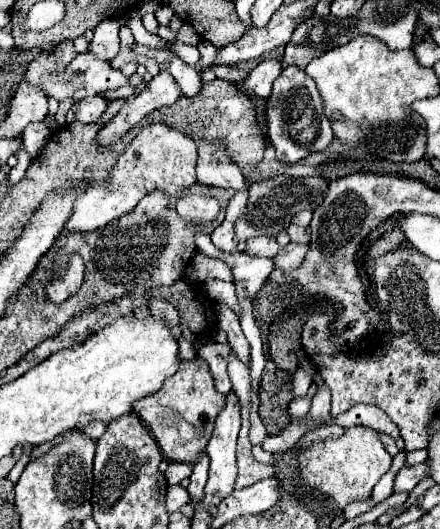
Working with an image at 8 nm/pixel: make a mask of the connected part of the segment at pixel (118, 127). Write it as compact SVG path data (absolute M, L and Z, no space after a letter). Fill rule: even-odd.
M162 70L162 74L154 76L152 82L146 84L144 92L140 92L140 94L136 94L136 96L126 100L126 104L120 108L120 112L100 132L100 142L104 146L114 144L132 126L136 126L146 114L150 114L156 108L170 106L170 104L174 104L182 96L184 94L178 88L176 80Z

